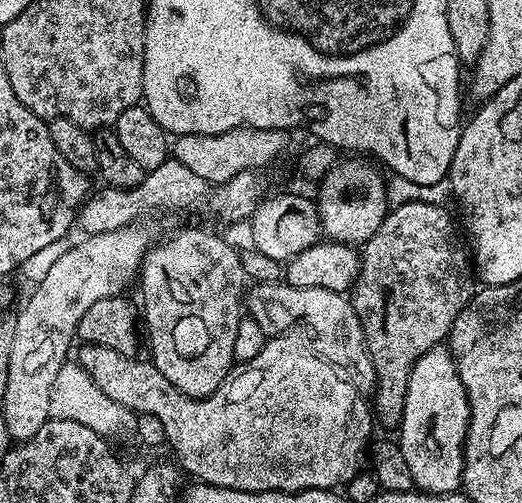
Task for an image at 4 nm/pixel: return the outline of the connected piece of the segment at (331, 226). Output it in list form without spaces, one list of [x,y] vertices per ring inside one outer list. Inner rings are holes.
[[[348,157],[332,166],[319,180],[320,196],[315,196],[318,226],[329,240],[363,245],[382,225],[389,213],[388,184],[368,162],[360,157]]]

